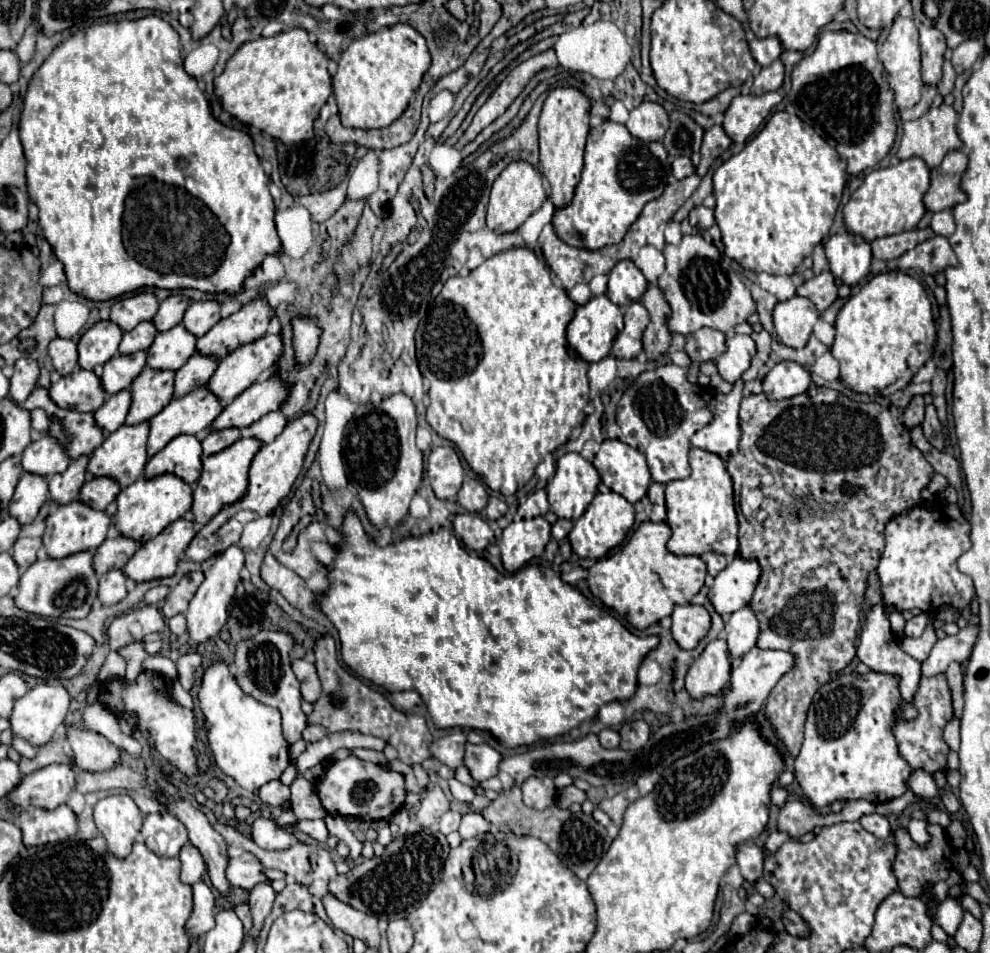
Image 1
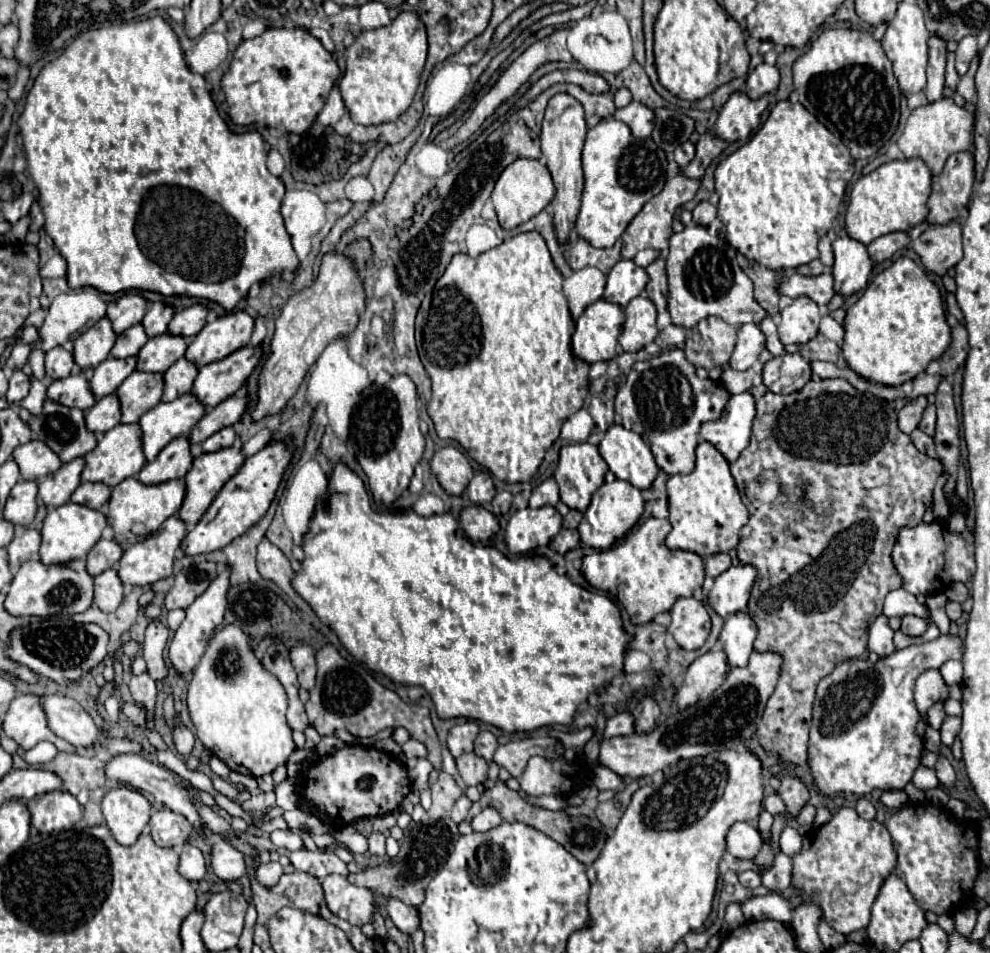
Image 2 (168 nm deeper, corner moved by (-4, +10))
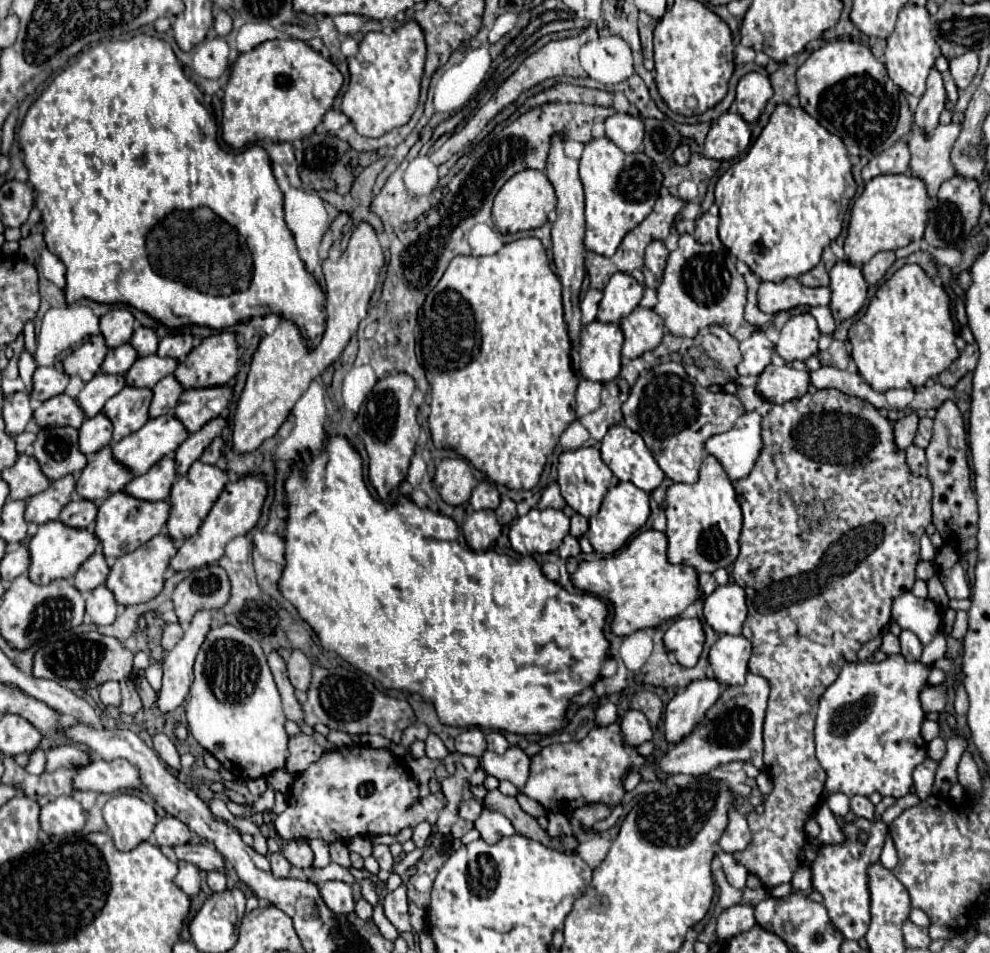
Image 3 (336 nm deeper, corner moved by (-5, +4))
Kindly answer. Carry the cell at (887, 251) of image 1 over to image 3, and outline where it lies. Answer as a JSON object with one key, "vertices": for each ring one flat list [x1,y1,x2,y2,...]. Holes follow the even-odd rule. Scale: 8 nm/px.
{"vertices":[[891,251,877,253,869,263,865,263,865,265,861,267,865,281,867,281,869,285,879,283,879,281,885,277,887,269,889,269,893,263,895,263,895,253,891,253]]}

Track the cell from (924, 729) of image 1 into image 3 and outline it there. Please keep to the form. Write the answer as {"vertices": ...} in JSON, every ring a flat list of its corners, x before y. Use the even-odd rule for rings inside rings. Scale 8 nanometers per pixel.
{"vertices":[[925,721,923,723,923,727,921,727,921,735,923,735,923,739,929,743,931,739,935,739,937,735,939,735,939,725,937,725,937,721]]}

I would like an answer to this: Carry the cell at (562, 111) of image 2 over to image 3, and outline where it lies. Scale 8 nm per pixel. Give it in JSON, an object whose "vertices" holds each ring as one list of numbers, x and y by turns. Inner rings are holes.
{"vertices":[[555,135,553,143,551,143,549,159,547,159,547,177,555,189,555,195,557,195,557,221,553,223,553,231,551,231,551,235,553,235,553,263,555,263,559,281,563,285,565,323,567,323,567,331,569,331,569,337,571,337,571,343,575,349,579,343,581,329,583,329,581,309,579,309,579,293,581,293,581,285,585,279,585,267,583,267,585,215,583,215,583,185,581,185,579,171,577,171,579,161,565,157,563,145,565,145,565,141,561,139,561,135]]}

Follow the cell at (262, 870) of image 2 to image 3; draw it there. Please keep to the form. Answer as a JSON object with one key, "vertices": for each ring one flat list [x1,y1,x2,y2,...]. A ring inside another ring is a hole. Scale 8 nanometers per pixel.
{"vertices":[[281,851,271,853,271,855,269,855,269,863,271,863,273,875,277,875,277,877,287,877,287,875,289,875,291,865,289,865,289,861,285,859,285,855,283,855]]}

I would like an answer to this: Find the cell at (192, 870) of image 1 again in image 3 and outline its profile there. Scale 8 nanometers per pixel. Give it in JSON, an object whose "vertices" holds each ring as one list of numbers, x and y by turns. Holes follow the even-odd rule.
{"vertices":[[181,861,179,863,179,873,175,877,175,885,189,897,199,893,199,885,201,885,201,871,197,871,197,867,193,867,191,863]]}

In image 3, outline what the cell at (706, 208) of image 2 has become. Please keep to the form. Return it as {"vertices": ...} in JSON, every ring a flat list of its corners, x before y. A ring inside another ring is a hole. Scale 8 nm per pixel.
{"vertices":[[703,213,701,217,697,217,697,227,693,237,699,243,713,243,717,239,717,225,719,225,719,217,713,217,711,213]]}

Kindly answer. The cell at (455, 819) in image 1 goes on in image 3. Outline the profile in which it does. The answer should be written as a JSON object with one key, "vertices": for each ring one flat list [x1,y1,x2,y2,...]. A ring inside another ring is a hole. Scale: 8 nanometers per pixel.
{"vertices":[[477,799,463,801,461,807,459,807,459,815,461,815,463,819,467,819,467,821,477,821,477,817,481,815,481,811,483,811,483,805,481,805,481,801,477,801]]}

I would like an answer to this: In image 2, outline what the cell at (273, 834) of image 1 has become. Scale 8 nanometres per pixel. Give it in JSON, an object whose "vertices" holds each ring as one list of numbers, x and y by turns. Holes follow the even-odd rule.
{"vertices":[[276,829,276,831,272,831,272,833,270,833,270,841,272,841,276,847,284,847,284,849,288,849,288,851,296,851,296,849,302,849,302,847,304,847,302,835,296,833,296,831,290,831,290,829,286,829,286,831]]}

